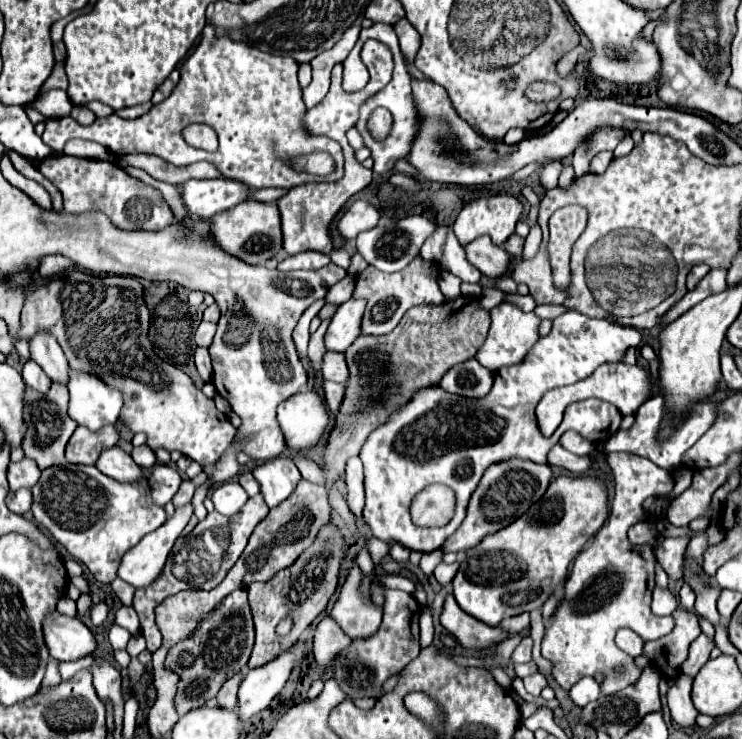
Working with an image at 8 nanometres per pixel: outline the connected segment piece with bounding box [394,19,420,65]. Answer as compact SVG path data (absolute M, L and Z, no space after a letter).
M400 19L400 21L394 25L394 31L396 31L398 39L400 39L400 49L402 49L402 53L408 57L408 61L410 61L410 65L412 65L412 59L414 59L418 47L420 47L420 35L418 35L418 31L416 31L406 19Z

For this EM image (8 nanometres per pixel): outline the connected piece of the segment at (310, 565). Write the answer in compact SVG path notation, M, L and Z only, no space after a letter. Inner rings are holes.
M328 521L328 525L324 525L324 529L320 529L320 533L316 535L316 541L294 561L292 567L276 573L276 577L272 577L266 583L252 583L248 587L250 609L256 625L256 645L252 649L248 667L258 667L272 661L280 651L288 649L298 641L302 631L326 609L328 599L338 587L344 559L346 559L346 547L342 531L334 525L334 521ZM286 615L294 619L294 627L286 637L280 637L276 635L276 625Z

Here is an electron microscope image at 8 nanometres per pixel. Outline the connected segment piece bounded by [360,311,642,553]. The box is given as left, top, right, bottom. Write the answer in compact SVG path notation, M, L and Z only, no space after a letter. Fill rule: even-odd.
M570 311L554 319L550 335L542 337L534 345L524 363L496 371L494 387L486 397L456 397L440 387L428 387L414 393L412 401L392 413L388 423L376 429L360 451L366 475L364 521L370 525L372 535L386 543L400 543L410 551L436 551L466 517L470 495L492 463L512 457L546 463L548 451L568 429L578 431L588 441L610 439L618 431L622 415L606 401L584 399L568 405L564 421L552 437L544 437L540 433L534 409L546 391L572 385L588 377L602 363L618 361L628 347L636 347L640 341L642 337L634 327L604 319L590 319L578 311ZM432 483L442 483L454 489L454 517L444 527L414 525L410 519L410 503L416 493Z

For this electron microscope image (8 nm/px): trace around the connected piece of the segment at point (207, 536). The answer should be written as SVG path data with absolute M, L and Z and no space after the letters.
M258 493L248 499L244 509L240 513L236 513L236 517L230 517L228 521L224 521L224 515L212 511L212 513L208 513L208 517L204 521L200 521L194 527L192 533L188 533L186 537L180 537L176 541L160 577L148 589L136 589L136 593L134 593L132 607L136 609L136 613L140 617L140 629L146 639L148 651L154 653L162 645L162 635L155 622L154 607L158 603L162 603L168 595L174 595L184 589L206 589L206 591L214 589L226 577L228 569L236 563L236 559L240 557L240 553L244 551L244 547L248 543L250 533L266 515L268 515L268 505L264 505L264 499Z

